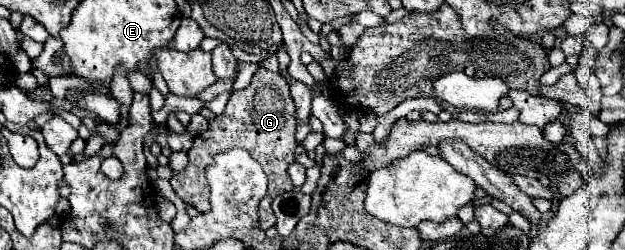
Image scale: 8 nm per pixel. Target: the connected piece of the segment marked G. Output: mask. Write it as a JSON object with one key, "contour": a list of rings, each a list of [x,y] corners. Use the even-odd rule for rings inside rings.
{"contour":[[[258,67],[250,87],[232,93],[224,115],[214,117],[210,121],[210,127],[198,137],[194,137],[192,149],[188,151],[190,163],[184,171],[176,173],[170,179],[172,189],[184,203],[192,205],[201,213],[207,213],[211,208],[210,189],[204,177],[204,169],[208,167],[208,163],[214,159],[216,153],[228,151],[232,147],[244,147],[246,151],[250,151],[250,155],[262,165],[264,173],[268,175],[268,193],[258,205],[258,227],[266,231],[276,225],[276,217],[270,207],[274,197],[278,197],[284,191],[292,191],[294,187],[286,173],[288,165],[294,163],[294,151],[298,145],[294,137],[294,129],[296,129],[296,107],[286,79],[278,73],[270,73],[268,69]]]}

